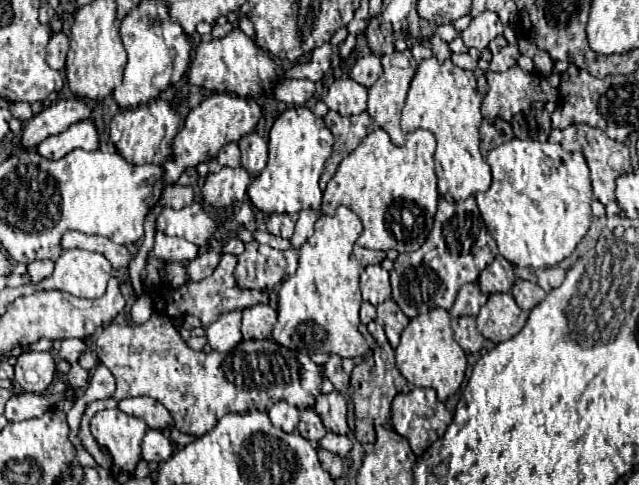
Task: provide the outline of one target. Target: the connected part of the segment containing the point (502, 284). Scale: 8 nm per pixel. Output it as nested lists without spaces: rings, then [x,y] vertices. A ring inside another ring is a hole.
[[[497,256],[495,262],[491,266],[487,266],[477,280],[479,290],[483,290],[483,294],[495,294],[495,292],[511,292],[515,284],[515,272],[513,272],[513,264],[509,264],[503,256]]]

